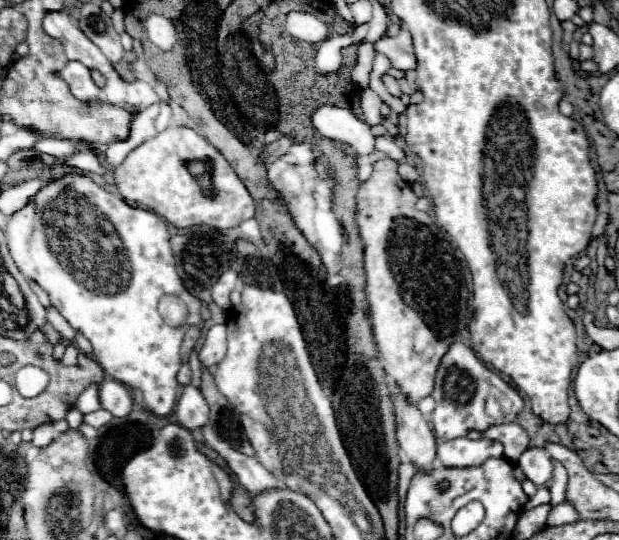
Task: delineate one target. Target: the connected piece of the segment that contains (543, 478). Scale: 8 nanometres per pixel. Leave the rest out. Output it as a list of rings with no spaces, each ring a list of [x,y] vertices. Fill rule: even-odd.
[[[527,448],[517,460],[517,466],[535,486],[543,486],[551,478],[551,472],[553,472],[553,464],[545,448]]]

